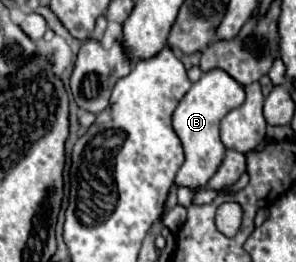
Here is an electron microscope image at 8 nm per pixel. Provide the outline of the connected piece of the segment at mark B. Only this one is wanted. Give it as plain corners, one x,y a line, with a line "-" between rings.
211,70
197,80
191,90
181,98
177,110
173,112
173,130
179,136
185,150
185,164
175,176
179,188
189,188
191,192
201,192
207,188
211,176
217,172
225,158
225,146
219,138
219,124
225,114
239,108
245,100
243,86
237,84
227,72

